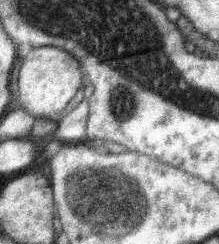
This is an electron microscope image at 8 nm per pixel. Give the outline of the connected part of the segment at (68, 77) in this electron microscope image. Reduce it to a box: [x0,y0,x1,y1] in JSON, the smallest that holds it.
[19,46,84,122]

